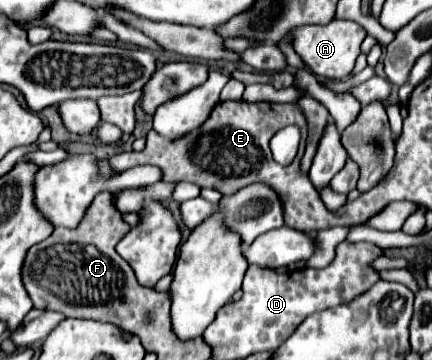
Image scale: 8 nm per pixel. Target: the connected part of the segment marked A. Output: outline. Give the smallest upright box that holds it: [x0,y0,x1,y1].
[291,19,367,79]

